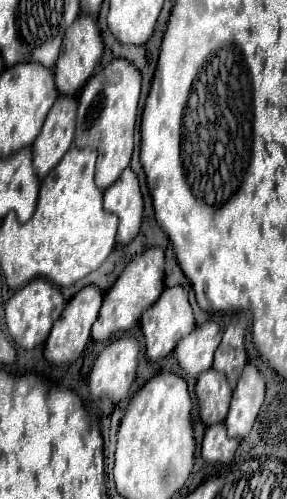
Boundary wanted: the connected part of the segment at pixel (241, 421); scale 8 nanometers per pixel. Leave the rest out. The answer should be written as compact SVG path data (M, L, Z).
M249 363L243 369L239 383L233 391L231 407L229 407L229 413L225 419L225 427L231 437L241 441L243 437L249 435L249 431L257 419L257 413L263 405L263 399L265 399L265 381L263 381L259 369L253 363Z

